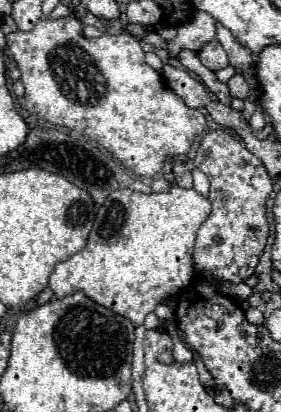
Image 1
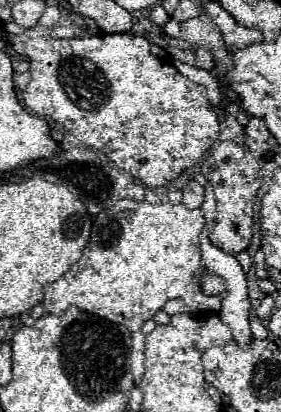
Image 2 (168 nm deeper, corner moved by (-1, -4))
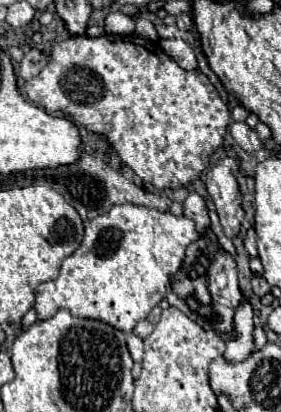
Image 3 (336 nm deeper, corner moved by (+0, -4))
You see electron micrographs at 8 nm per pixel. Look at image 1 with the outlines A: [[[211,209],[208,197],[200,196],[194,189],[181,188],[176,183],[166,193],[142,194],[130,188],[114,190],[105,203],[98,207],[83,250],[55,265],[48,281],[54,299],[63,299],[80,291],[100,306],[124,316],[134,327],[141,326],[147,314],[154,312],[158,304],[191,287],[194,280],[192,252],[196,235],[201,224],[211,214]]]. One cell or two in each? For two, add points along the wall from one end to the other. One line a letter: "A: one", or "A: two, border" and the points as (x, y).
A: one

